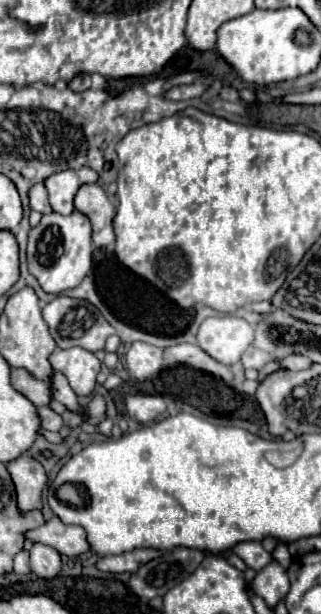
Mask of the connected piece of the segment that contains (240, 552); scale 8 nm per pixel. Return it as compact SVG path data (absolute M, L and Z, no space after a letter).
M258 541L238 543L232 551L246 563L246 567L250 567L254 571L260 571L264 565L268 565L272 561L272 555Z

